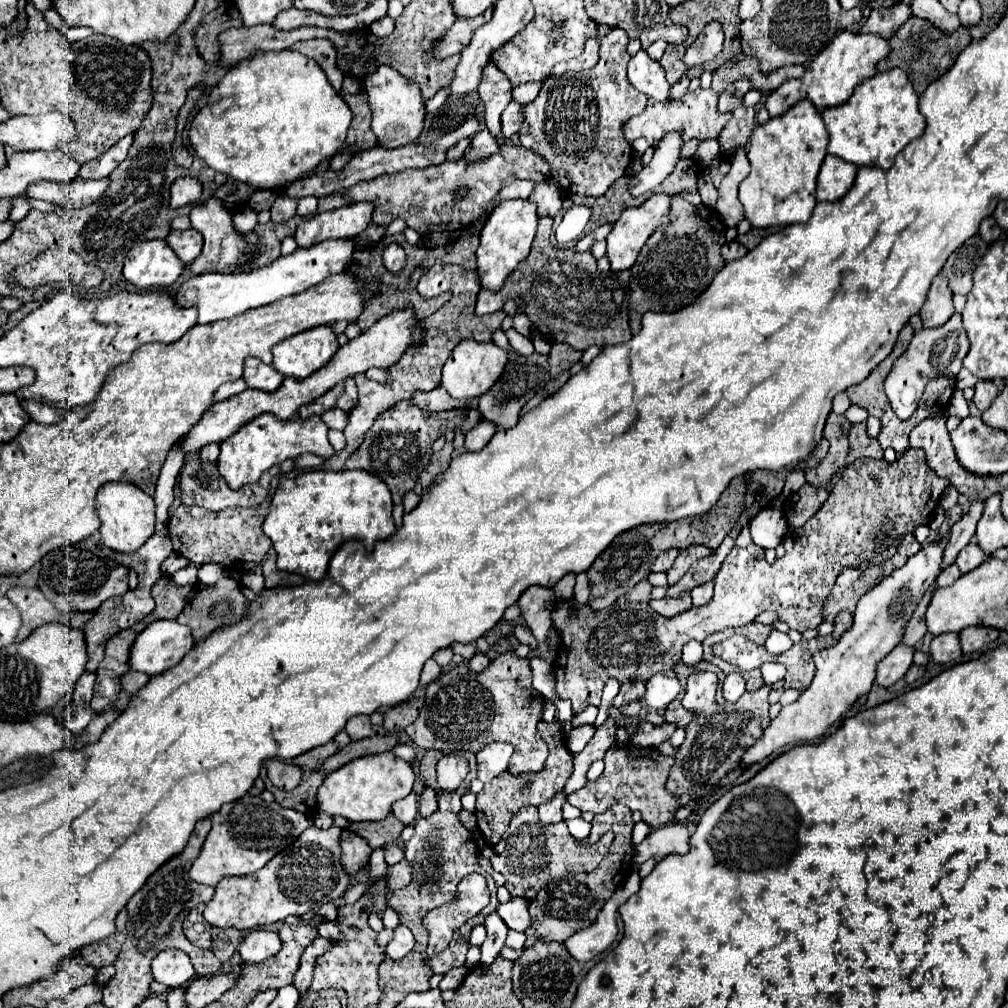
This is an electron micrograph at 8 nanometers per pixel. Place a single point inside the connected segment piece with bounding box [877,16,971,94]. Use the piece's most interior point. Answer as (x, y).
(925, 52)

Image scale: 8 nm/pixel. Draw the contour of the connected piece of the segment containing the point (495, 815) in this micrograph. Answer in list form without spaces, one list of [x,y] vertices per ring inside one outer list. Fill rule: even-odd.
[[[539,722],[539,734],[549,746],[549,758],[545,762],[545,768],[539,774],[515,776],[511,772],[503,772],[495,780],[485,784],[485,788],[477,794],[477,810],[475,810],[477,826],[485,834],[485,840],[489,844],[497,844],[501,840],[501,836],[507,832],[509,822],[515,812],[519,812],[523,806],[541,806],[541,804],[549,802],[557,792],[563,790],[567,778],[573,774],[573,754],[567,750],[563,736],[553,734],[560,733],[559,729],[558,723]],[[527,780],[531,780],[529,786],[525,786]]]

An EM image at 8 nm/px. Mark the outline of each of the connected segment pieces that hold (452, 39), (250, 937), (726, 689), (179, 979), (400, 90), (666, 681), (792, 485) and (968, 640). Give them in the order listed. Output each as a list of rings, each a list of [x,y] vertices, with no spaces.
[[[487,8],[487,10],[485,10],[481,16],[477,16],[477,18],[465,18],[465,16],[457,18],[455,24],[453,24],[453,28],[451,28],[451,30],[441,38],[441,42],[437,44],[433,56],[437,56],[437,58],[447,58],[447,56],[453,56],[453,54],[461,54],[461,50],[469,44],[473,32],[475,32],[479,26],[483,26],[485,22],[491,20],[491,14],[493,14],[493,8]]]
[[[255,930],[243,938],[241,948],[239,948],[239,956],[243,962],[255,964],[255,962],[263,962],[269,956],[277,954],[279,948],[281,948],[281,940],[279,940],[277,932]]]
[[[727,674],[725,682],[723,682],[723,696],[727,702],[739,700],[741,694],[745,692],[745,680],[741,674]]]
[[[163,950],[153,958],[151,964],[153,976],[157,982],[169,986],[169,988],[179,988],[185,986],[193,976],[193,964],[189,960],[189,956],[181,950]]]
[[[383,65],[375,74],[365,78],[363,86],[369,96],[369,106],[373,112],[371,130],[381,146],[387,149],[404,146],[421,134],[423,118],[425,118],[425,102],[421,98],[419,86],[413,80],[405,80],[397,70]]]
[[[661,670],[653,674],[647,682],[647,692],[645,692],[645,702],[653,710],[663,710],[667,708],[669,702],[673,702],[681,694],[683,686],[673,670]]]
[[[793,470],[793,472],[789,472],[789,476],[787,476],[787,482],[785,482],[785,488],[783,488],[783,494],[787,496],[787,494],[795,492],[797,488],[801,488],[801,486],[805,486],[805,484],[807,484],[807,478],[805,478],[805,472],[803,472],[803,470]]]
[[[969,626],[969,628],[965,628],[959,634],[961,648],[963,648],[965,654],[981,650],[983,646],[995,642],[997,636],[999,636],[999,630],[997,628],[989,628],[989,626]]]

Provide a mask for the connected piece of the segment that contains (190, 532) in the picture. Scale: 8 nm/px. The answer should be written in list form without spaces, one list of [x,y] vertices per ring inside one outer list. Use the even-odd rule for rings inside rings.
[[[269,500],[261,502],[257,508],[227,508],[221,512],[211,512],[201,506],[179,506],[173,510],[169,520],[169,534],[173,540],[173,548],[177,554],[191,560],[191,564],[221,564],[221,566],[237,566],[245,572],[255,570],[267,554],[267,536],[261,530]],[[221,536],[229,536],[229,542],[221,542]]]

